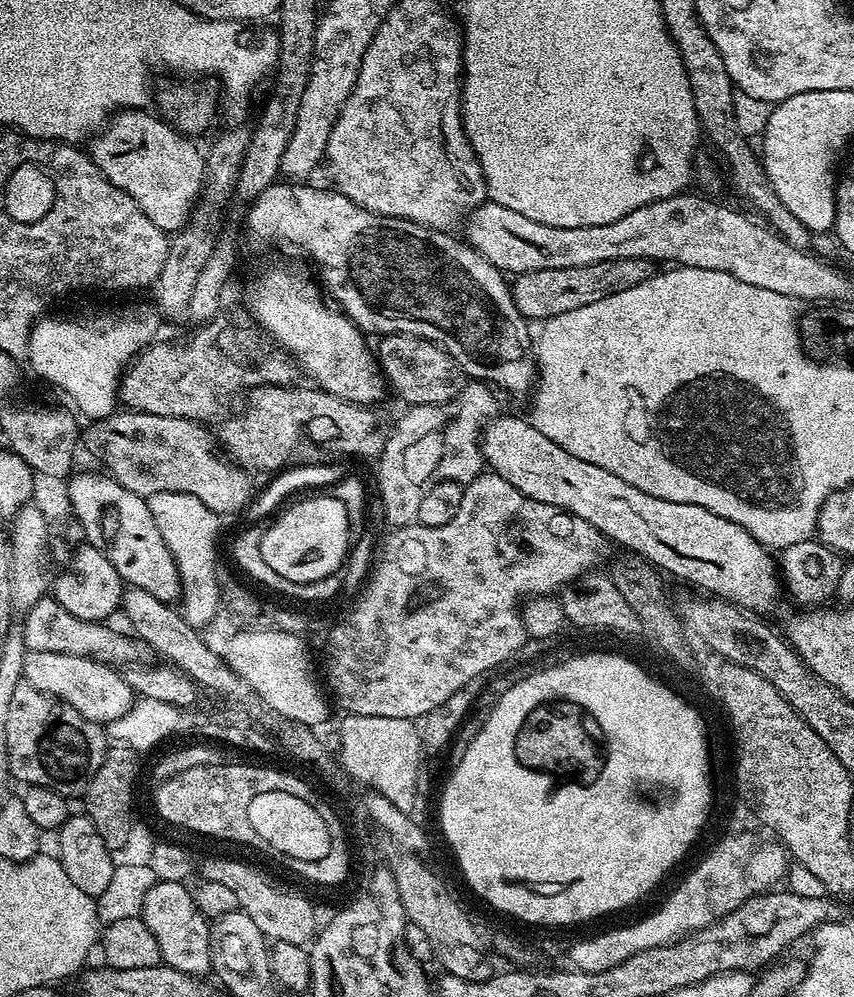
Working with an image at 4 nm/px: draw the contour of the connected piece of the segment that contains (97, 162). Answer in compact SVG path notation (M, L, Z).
M140 110L117 111L91 137L90 155L94 166L98 166L98 170L102 170L104 177L114 182L118 190L130 194L154 226L166 234L175 234L189 223L192 203L201 195L205 157L183 132L168 130L163 144L158 129L152 128L149 132L144 129L148 124L144 115Z

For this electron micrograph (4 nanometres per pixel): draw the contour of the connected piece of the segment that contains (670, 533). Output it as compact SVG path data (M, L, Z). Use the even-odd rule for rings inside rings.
M503 414L493 416L482 429L482 435L478 441L478 452L484 455L484 460L488 463L485 465L491 471L496 472L502 478L506 478L506 482L510 482L510 486L522 490L522 494L526 494L526 498L534 498L534 502L546 502L555 508L564 509L572 516L582 518L582 522L590 522L590 526L594 526L604 535L605 541L612 543L613 540L614 543L621 544L622 547L629 548L632 552L637 552L636 556L641 561L655 566L661 573L667 574L669 572L670 575L677 576L680 580L689 580L696 587L693 589L699 590L709 597L726 600L729 604L737 604L738 607L748 610L753 607L751 605L752 595L755 592L761 592L764 596L772 596L779 588L780 590L782 588L781 581L778 579L777 561L774 558L772 561L773 553L763 544L758 543L742 526L738 526L726 518L718 518L718 514L714 514L702 506L694 506L686 502L666 502L662 498L654 498L654 494L642 494L642 490L638 490L638 486L630 486L630 482L622 482L622 478L618 478L618 474L610 474L610 470L602 470L602 466L594 466L594 462L582 462L582 458L574 458L574 454L562 450L562 446L558 446L558 442L550 442L550 438L546 438L546 434L542 434L542 430L538 430L532 425L531 419L524 417L523 420L520 416L503 416Z

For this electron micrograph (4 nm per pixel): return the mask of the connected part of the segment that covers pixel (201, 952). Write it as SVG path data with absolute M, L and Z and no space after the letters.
M157 881L144 896L141 919L154 934L158 942L161 961L172 969L182 970L191 976L204 976L211 971L212 959L209 954L209 930L207 917L201 915L190 888L184 882Z

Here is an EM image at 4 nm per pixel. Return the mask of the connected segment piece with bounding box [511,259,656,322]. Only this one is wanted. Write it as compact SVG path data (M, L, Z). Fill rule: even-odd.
M611 259L591 266L566 267L563 270L540 270L515 277L512 297L518 310L530 322L543 322L569 310L588 306L610 294L630 290L655 275L656 266L648 259Z

